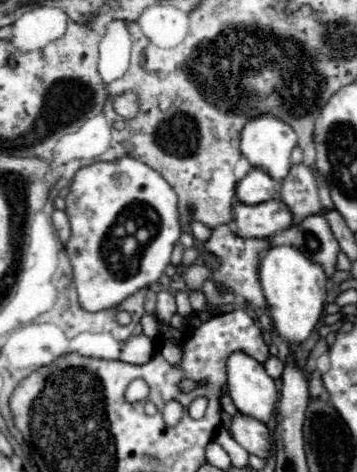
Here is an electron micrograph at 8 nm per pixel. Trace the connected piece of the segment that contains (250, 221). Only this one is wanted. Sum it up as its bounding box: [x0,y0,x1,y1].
[235,201,291,237]

